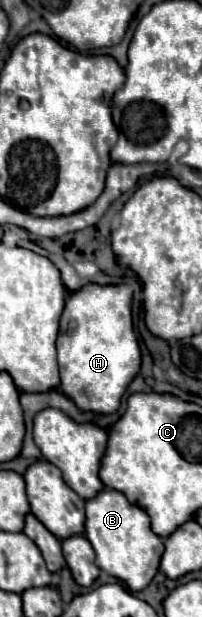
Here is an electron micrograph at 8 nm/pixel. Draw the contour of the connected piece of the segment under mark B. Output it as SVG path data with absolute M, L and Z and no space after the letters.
M102 490L96 498L86 502L86 532L96 552L96 566L110 576L122 580L132 592L144 590L158 572L160 554L164 554L162 538L150 530L150 518L138 506L130 504L124 494L116 490Z

